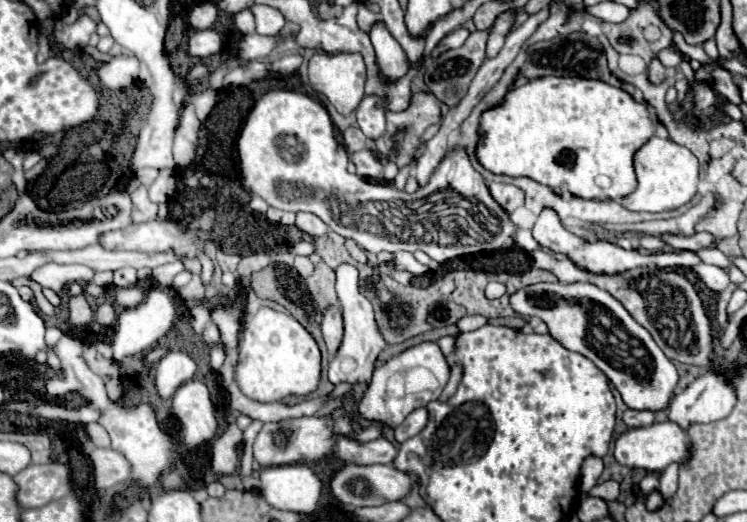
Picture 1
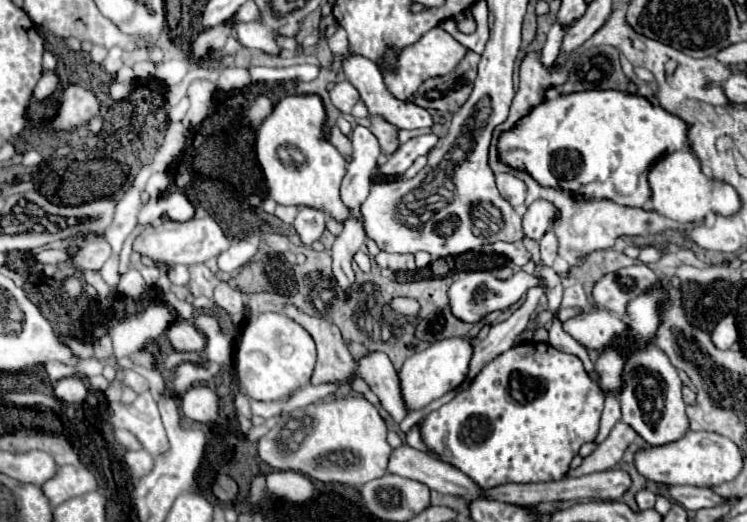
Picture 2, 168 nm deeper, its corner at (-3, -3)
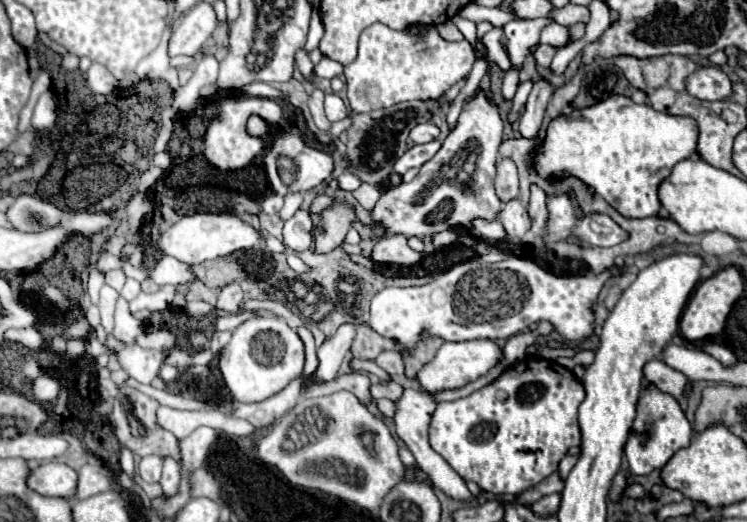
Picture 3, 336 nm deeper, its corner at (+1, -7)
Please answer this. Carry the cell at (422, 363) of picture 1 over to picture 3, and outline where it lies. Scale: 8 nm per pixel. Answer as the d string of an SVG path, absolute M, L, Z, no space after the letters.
M471 340L471 342L443 342L443 346L439 348L437 356L425 364L417 376L419 384L423 390L427 390L429 394L439 392L439 390L451 390L451 388L463 388L465 384L485 376L491 368L495 368L499 364L499 360L503 358L501 346L493 340Z

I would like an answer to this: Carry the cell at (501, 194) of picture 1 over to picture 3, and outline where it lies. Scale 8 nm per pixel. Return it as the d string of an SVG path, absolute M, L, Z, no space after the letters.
M499 158L497 160L497 178L495 178L495 190L497 196L507 202L513 200L519 192L519 178L517 178L517 168L511 158Z

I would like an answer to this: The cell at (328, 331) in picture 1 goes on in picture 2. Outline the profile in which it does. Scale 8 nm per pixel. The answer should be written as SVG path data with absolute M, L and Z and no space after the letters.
M293 306L285 308L285 314L299 322L317 344L317 366L311 382L343 382L351 380L355 374L355 360L347 350L347 344L339 332L339 328L323 318L311 318L299 314Z

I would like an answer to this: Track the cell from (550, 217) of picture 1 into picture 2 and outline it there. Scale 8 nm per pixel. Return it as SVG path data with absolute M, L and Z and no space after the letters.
M537 200L527 208L523 216L523 230L531 240L541 240L543 234L553 230L557 218L559 218L559 210L555 210L551 202Z

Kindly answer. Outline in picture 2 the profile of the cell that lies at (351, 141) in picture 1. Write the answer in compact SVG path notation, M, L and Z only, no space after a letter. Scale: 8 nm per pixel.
M337 126L335 128L331 128L331 144L343 154L343 156L351 156L351 140L349 140L349 136L345 136Z

